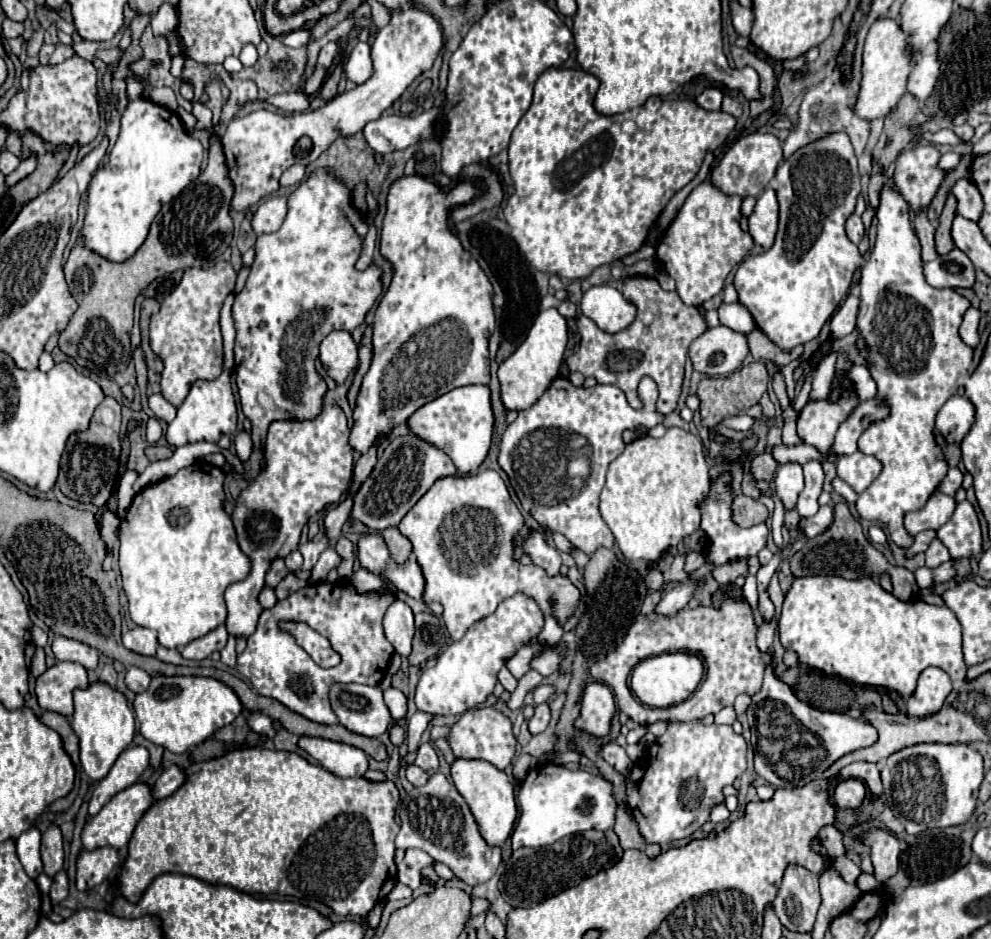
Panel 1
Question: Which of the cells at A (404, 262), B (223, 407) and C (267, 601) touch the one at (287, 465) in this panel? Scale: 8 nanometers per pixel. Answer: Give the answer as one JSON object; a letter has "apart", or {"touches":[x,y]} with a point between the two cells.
{"A":{"touches":[348,441]},"B":"apart","C":{"touches":[258,599]}}

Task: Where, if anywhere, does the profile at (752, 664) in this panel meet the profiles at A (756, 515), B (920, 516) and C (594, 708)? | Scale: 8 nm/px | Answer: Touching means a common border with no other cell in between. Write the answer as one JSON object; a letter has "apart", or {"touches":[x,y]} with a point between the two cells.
{"A":"apart","B":"apart","C":{"touches":[611,691]}}

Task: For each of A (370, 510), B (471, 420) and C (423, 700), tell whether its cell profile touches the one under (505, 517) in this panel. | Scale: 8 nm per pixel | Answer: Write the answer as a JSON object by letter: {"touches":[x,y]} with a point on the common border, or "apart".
{"A":{"touches":[423,494]},"B":{"touches":[467,474]},"C":{"touches":[496,609]}}

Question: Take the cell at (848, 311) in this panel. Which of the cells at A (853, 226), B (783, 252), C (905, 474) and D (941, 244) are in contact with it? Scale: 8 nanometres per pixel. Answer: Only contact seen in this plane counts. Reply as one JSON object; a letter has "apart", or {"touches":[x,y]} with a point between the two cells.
{"A":"apart","B":{"touches":[837,306]},"C":{"touches":[857,312]},"D":"apart"}

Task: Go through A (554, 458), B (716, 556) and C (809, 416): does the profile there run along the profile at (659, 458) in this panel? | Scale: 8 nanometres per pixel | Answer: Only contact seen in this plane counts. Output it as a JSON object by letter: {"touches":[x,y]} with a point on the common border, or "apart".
{"A":{"touches":[600,493]},"B":{"touches":[703,502]},"C":"apart"}

